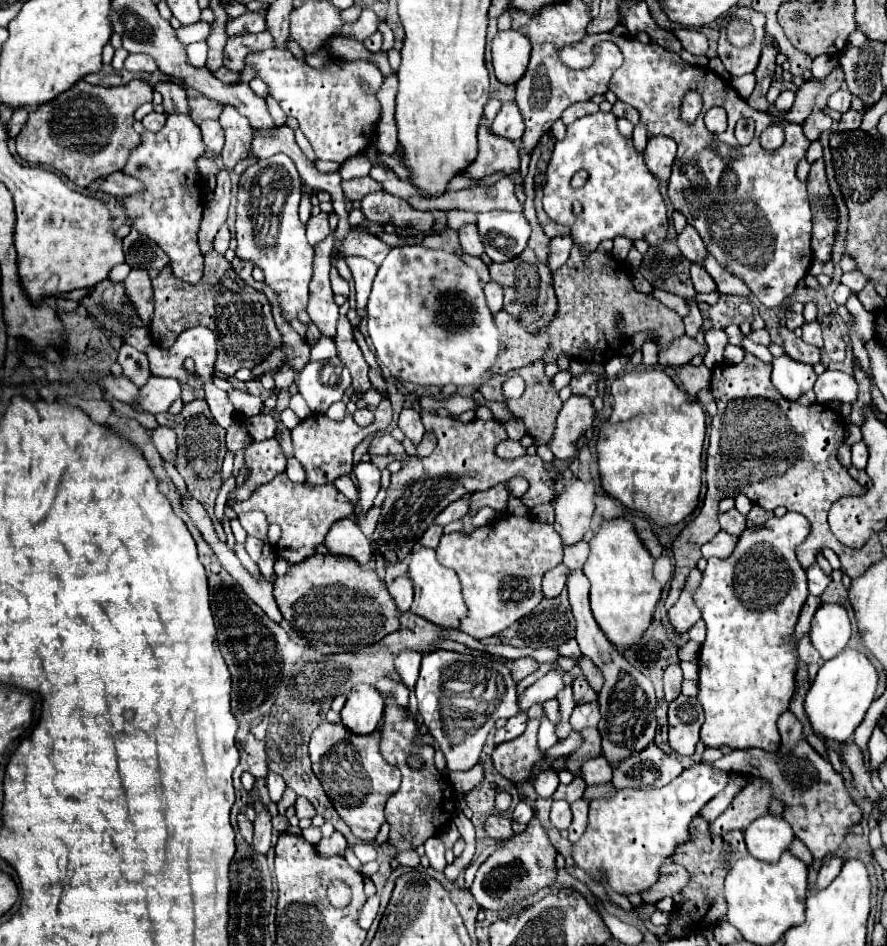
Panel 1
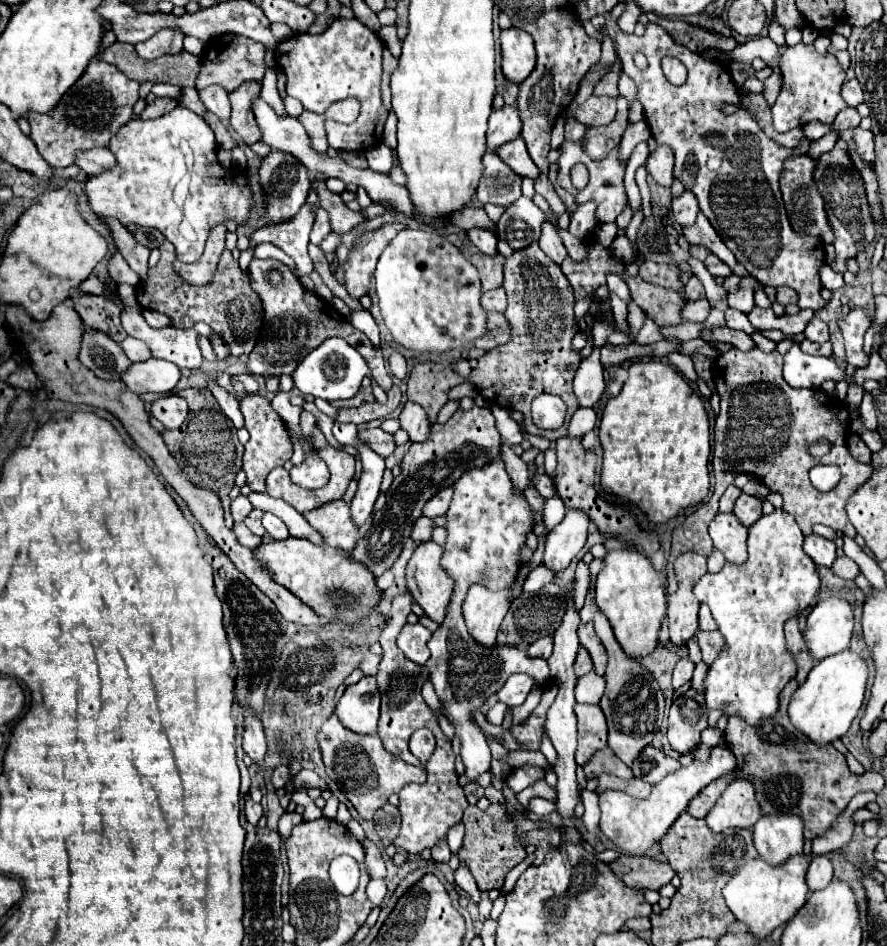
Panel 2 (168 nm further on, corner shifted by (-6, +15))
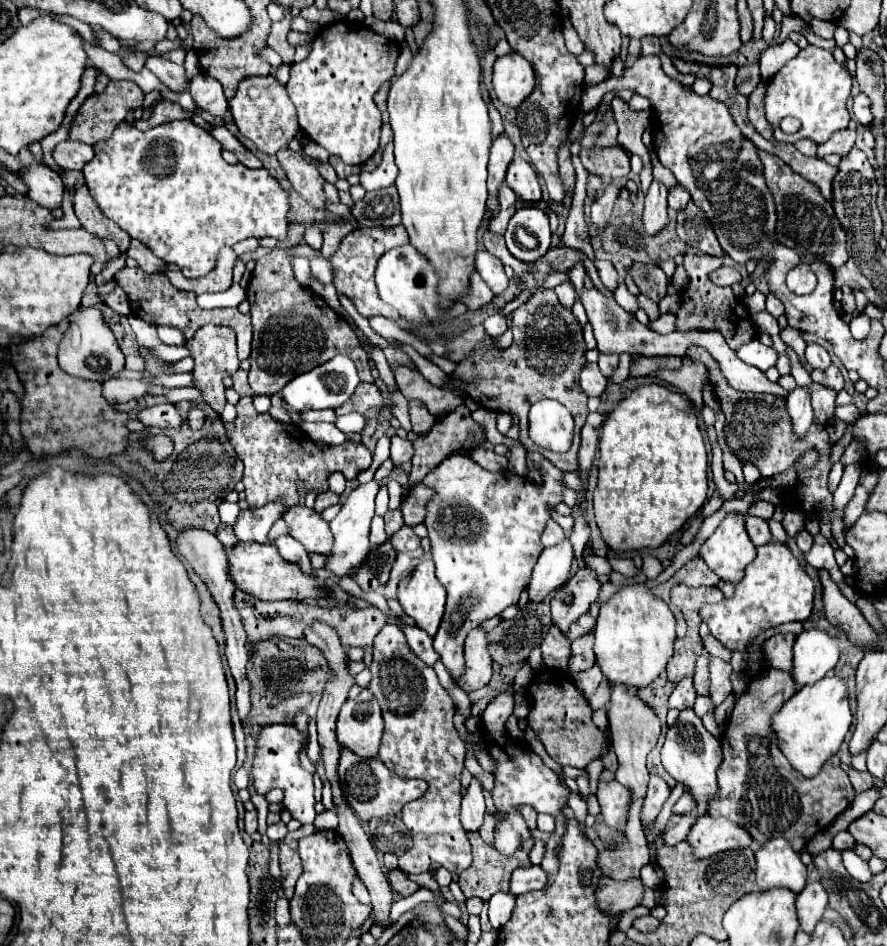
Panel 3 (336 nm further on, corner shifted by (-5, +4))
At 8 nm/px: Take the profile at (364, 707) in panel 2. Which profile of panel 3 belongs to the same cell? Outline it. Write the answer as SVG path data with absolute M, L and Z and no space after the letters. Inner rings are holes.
M362 689L356 699L348 699L342 705L336 723L336 735L342 745L354 751L358 757L376 757L382 737L384 721L378 701L368 689Z

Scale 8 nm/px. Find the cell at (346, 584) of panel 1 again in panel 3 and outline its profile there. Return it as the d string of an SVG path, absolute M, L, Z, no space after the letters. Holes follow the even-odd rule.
M240 543L238 547L230 549L228 555L228 571L234 583L238 583L238 587L258 599L268 599L268 601L278 601L278 599L294 599L294 601L306 601L306 599L328 599L330 597L330 589L318 581L316 571L312 571L310 575L306 575L296 563L286 561L278 549L268 543L268 545L260 545L260 543Z

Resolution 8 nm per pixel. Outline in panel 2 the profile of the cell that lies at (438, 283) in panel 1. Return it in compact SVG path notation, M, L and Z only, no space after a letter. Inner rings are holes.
M407 228L399 232L379 256L375 268L375 286L379 296L379 308L391 330L395 344L417 350L417 352L447 352L447 350L467 350L477 338L487 334L487 314L479 304L481 282L479 272L471 266L463 254L439 236L435 230Z

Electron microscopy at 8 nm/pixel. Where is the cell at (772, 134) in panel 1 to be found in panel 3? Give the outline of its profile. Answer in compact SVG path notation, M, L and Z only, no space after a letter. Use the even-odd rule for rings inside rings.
M808 45L768 81L764 103L766 103L766 119L774 125L774 139L790 143L796 143L798 139L812 139L818 145L826 143L834 131L844 129L850 123L850 113L846 109L850 89L852 77L840 63L834 61L832 53ZM784 117L800 119L802 123L800 131L796 131L794 135L786 135L784 131L780 131L778 123Z

